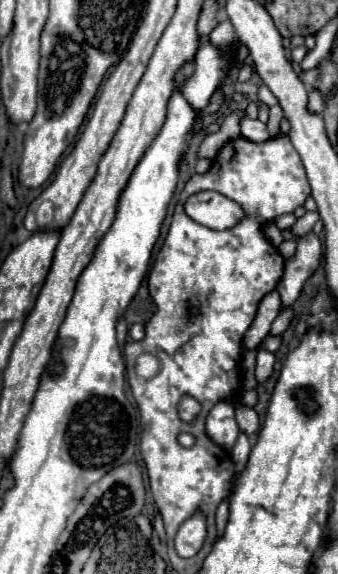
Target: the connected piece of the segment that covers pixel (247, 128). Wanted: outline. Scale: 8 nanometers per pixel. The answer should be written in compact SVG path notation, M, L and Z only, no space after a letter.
M247 116L241 120L241 136L251 142L265 142L271 138L271 134L263 122L249 120Z

